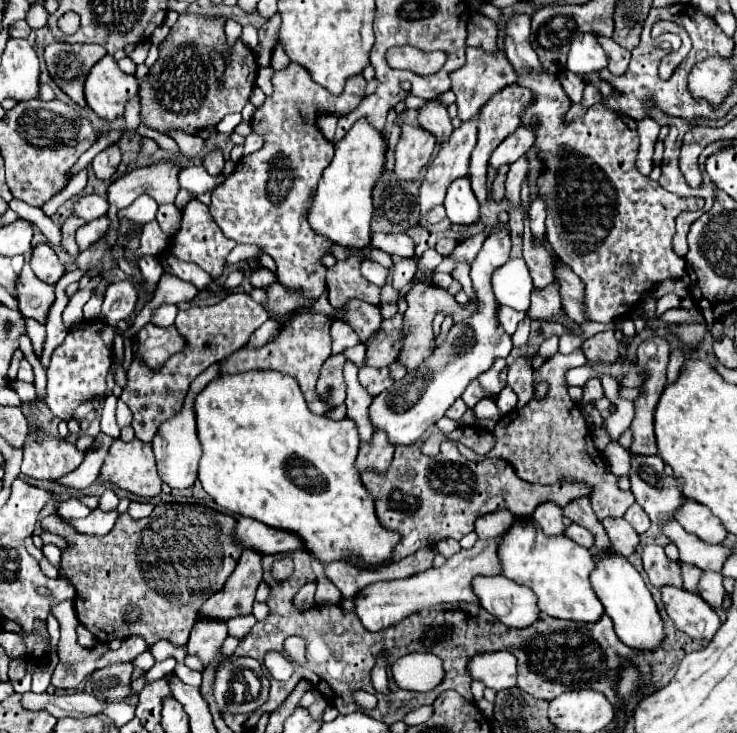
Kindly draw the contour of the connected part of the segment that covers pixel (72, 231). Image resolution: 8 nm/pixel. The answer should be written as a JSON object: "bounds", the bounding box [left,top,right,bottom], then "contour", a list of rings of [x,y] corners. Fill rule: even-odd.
{"bounds":[62,216,86,256],"contour":[[[72,216],[72,218],[68,218],[66,222],[64,222],[64,226],[62,226],[62,248],[70,254],[70,256],[78,256],[80,254],[80,248],[78,248],[78,244],[76,244],[76,230],[80,228],[80,226],[84,226],[86,222],[82,220],[82,218],[76,218],[76,216]]]}

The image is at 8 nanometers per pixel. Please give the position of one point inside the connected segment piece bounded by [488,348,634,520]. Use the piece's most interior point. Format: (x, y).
(549, 439)

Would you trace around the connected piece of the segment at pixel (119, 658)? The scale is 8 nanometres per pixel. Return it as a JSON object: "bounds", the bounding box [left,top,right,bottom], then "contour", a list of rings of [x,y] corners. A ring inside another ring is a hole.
{"bounds":[50,602,148,688],"contour":[[[58,602],[50,612],[58,620],[58,624],[60,624],[60,640],[58,640],[59,663],[52,675],[52,686],[54,688],[78,688],[80,682],[84,682],[94,670],[104,668],[106,664],[114,664],[114,662],[132,661],[138,654],[142,654],[148,648],[144,638],[132,636],[132,638],[122,640],[121,647],[118,650],[111,650],[107,644],[102,643],[97,643],[92,650],[87,650],[76,644],[78,618],[76,618],[72,602]]]}

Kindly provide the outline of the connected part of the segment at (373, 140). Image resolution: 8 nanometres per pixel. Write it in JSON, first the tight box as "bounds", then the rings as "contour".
{"bounds":[308,120,386,250],"contour":[[[366,120],[356,122],[352,130],[336,144],[336,156],[324,170],[308,212],[308,224],[312,230],[316,230],[316,234],[344,248],[362,250],[370,246],[372,188],[386,162],[384,144],[384,136]]]}

